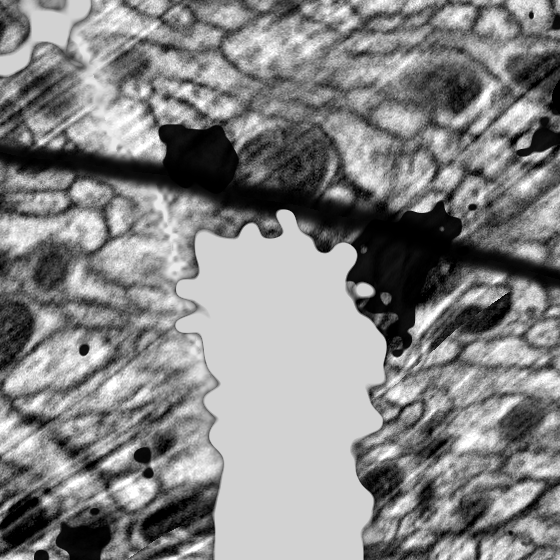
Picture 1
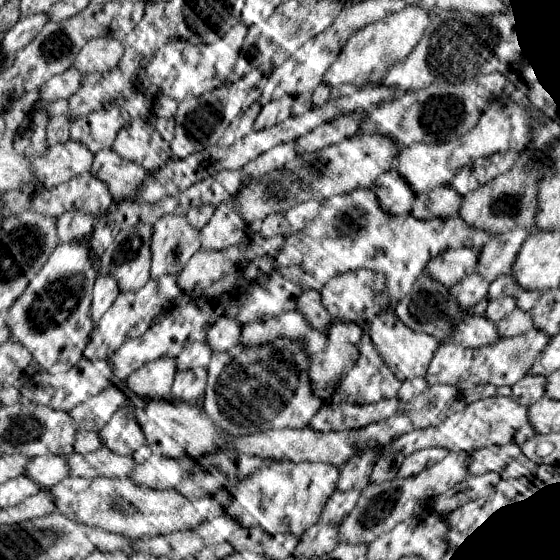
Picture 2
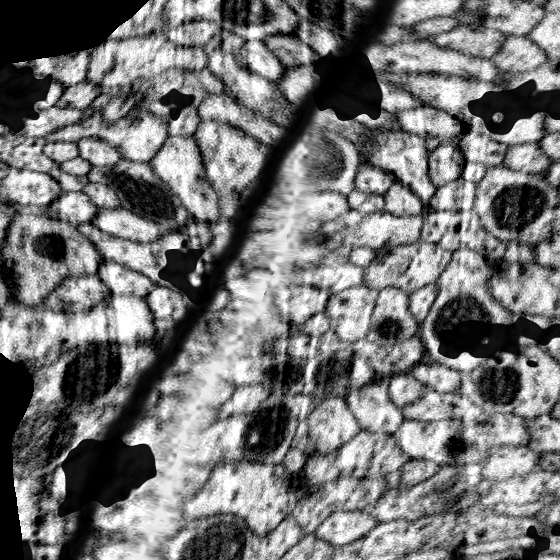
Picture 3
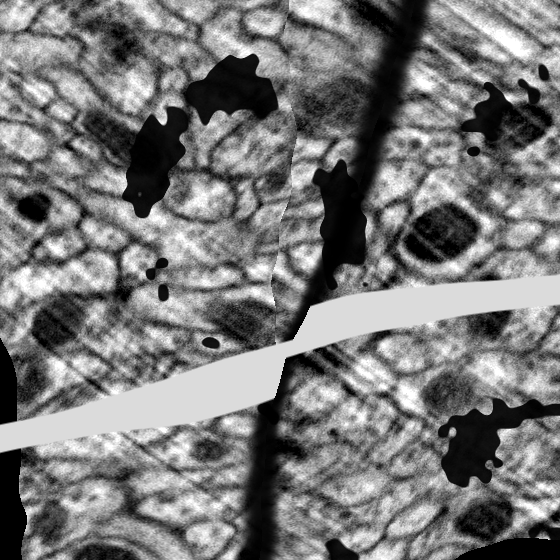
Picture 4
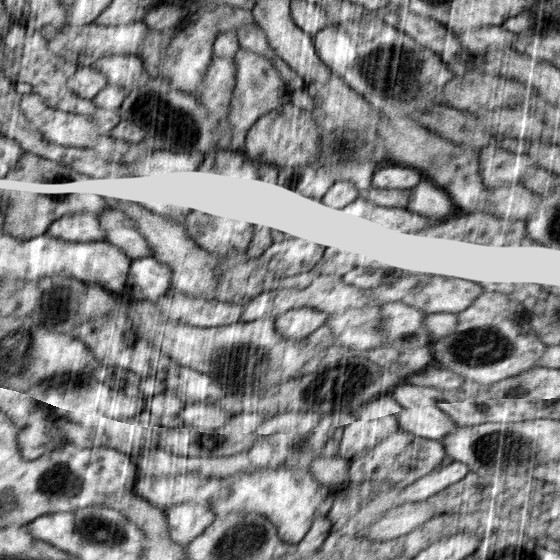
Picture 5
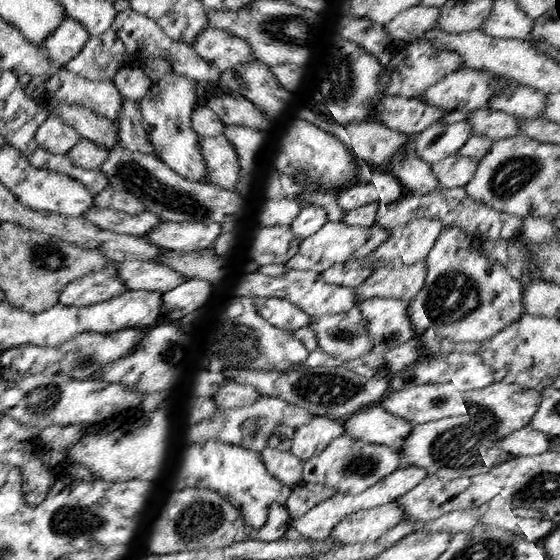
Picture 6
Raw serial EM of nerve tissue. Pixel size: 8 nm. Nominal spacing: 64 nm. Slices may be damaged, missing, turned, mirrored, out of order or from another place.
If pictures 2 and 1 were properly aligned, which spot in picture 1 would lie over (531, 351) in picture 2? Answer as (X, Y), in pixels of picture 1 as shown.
(28, 85)

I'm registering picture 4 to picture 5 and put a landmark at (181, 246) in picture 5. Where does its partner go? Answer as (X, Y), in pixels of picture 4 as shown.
(163, 221)

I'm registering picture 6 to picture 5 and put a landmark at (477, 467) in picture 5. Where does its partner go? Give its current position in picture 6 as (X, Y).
(436, 468)

